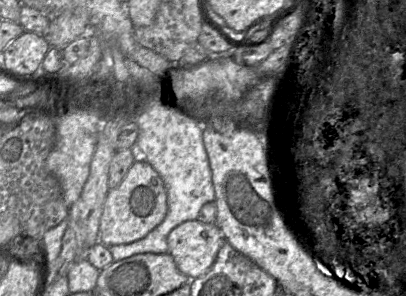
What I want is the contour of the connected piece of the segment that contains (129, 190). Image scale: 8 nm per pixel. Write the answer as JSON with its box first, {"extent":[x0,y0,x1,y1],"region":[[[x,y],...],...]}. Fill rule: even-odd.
{"extent":[99,156,167,247],"region":[[[138,156],[122,182],[107,194],[100,219],[99,242],[110,247],[138,241],[155,229],[166,213],[167,192],[164,182],[151,165]]]}

